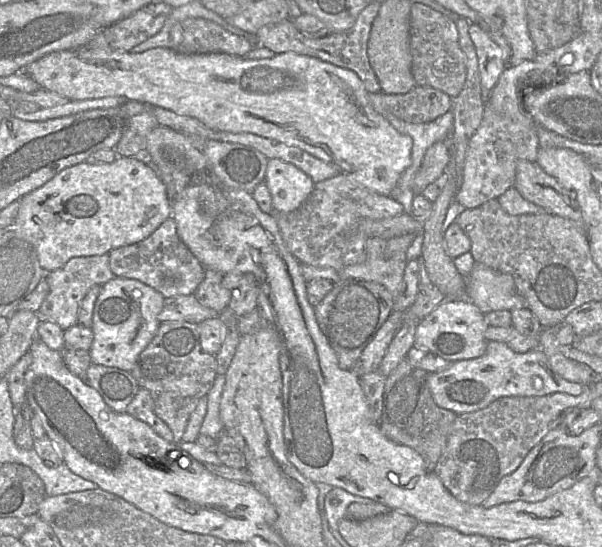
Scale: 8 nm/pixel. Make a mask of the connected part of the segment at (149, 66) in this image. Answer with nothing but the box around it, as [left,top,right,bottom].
[19,47,412,196]

